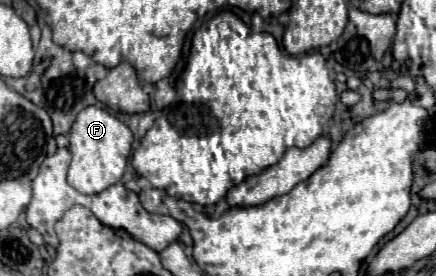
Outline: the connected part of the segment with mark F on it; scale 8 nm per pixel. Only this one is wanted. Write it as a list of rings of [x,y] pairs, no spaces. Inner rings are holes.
[[[98,106],[84,108],[72,124],[70,130],[70,170],[68,184],[82,194],[96,194],[104,188],[120,182],[124,168],[128,164],[128,156],[132,150],[132,132],[130,128],[112,116],[108,110]]]

